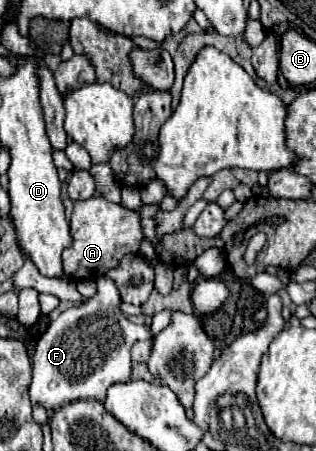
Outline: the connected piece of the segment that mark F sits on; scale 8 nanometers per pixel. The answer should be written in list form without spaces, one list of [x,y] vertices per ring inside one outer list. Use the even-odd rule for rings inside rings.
[[[98,279],[98,293],[84,305],[62,311],[38,339],[32,357],[32,405],[56,411],[78,399],[104,401],[106,391],[114,383],[130,381],[130,349],[139,339],[150,339],[150,326],[130,323],[118,309],[120,295],[112,281]]]

